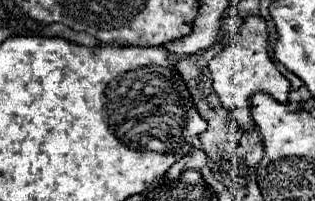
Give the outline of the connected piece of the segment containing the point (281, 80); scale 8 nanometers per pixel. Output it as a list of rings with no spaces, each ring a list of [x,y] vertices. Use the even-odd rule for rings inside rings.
[[[249,16],[241,24],[241,30],[239,30],[239,34],[235,34],[233,42],[209,62],[209,70],[211,70],[211,78],[213,78],[213,90],[217,92],[221,104],[229,112],[233,106],[233,116],[245,134],[257,132],[255,122],[251,120],[251,110],[249,110],[251,96],[255,92],[265,92],[271,98],[287,104],[289,90],[291,90],[291,82],[277,70],[277,66],[271,60],[271,54],[269,54],[271,50],[269,50],[267,40],[269,40],[269,32],[267,32],[265,20],[259,16]]]

